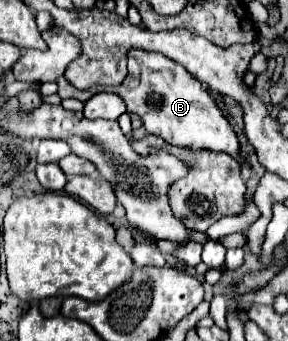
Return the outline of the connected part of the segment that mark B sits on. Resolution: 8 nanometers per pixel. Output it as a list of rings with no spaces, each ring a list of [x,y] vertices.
[[[131,49],[127,53],[125,81],[119,87],[111,87],[109,91],[117,93],[125,101],[129,113],[141,115],[145,129],[151,135],[163,137],[173,145],[225,151],[235,159],[241,159],[233,125],[223,117],[209,91],[197,79],[189,77],[189,71],[185,71],[179,63],[167,59],[165,55]]]

